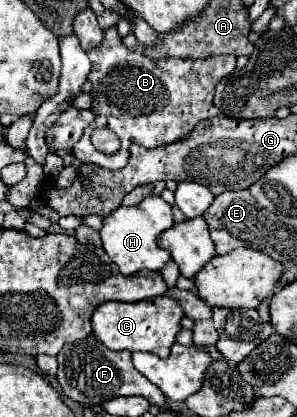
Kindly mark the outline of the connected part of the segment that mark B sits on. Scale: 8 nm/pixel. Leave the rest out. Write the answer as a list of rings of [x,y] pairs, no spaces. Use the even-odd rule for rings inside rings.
[[[116,27],[104,31],[102,45],[88,51],[88,57],[92,61],[92,71],[88,75],[94,93],[92,111],[96,111],[98,119],[84,131],[82,139],[76,143],[76,147],[72,147],[72,153],[84,163],[96,163],[106,169],[122,169],[128,161],[128,149],[132,143],[148,149],[168,145],[186,137],[198,121],[218,115],[220,111],[212,105],[214,87],[236,67],[234,55],[196,61],[178,57],[150,59],[142,53],[126,49]],[[102,127],[114,131],[122,143],[114,155],[98,151],[90,141],[92,131]]]

